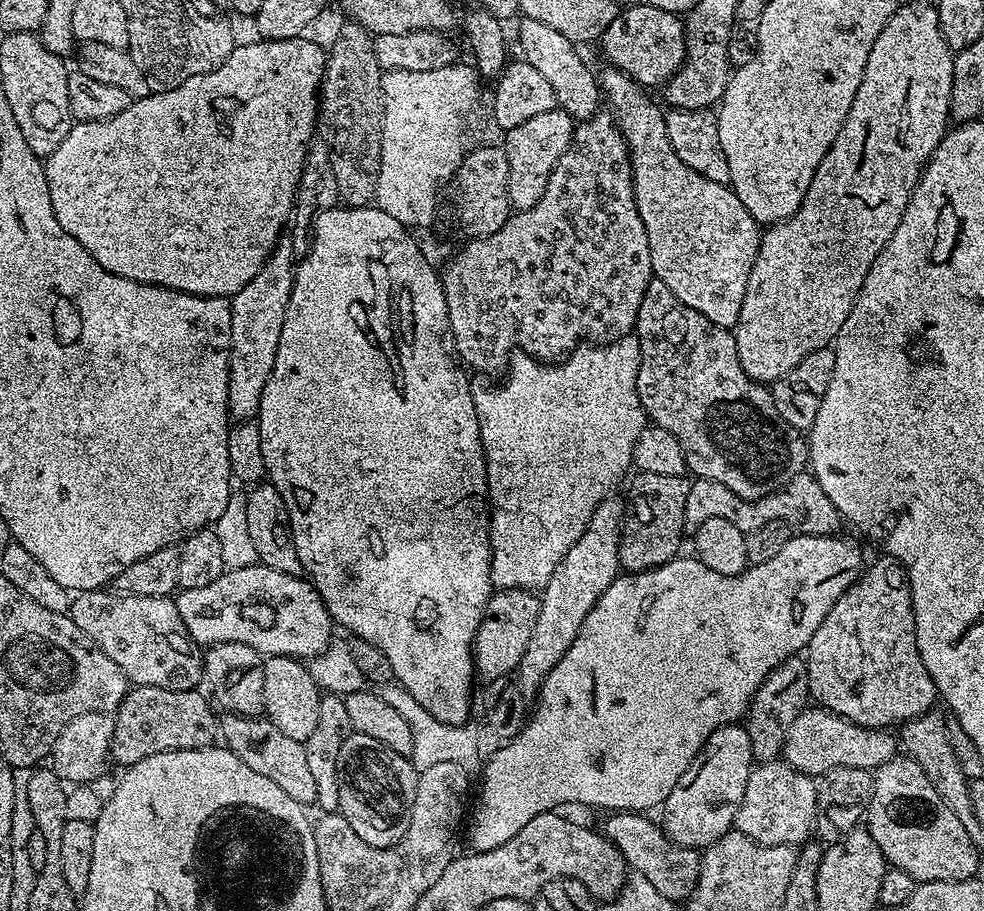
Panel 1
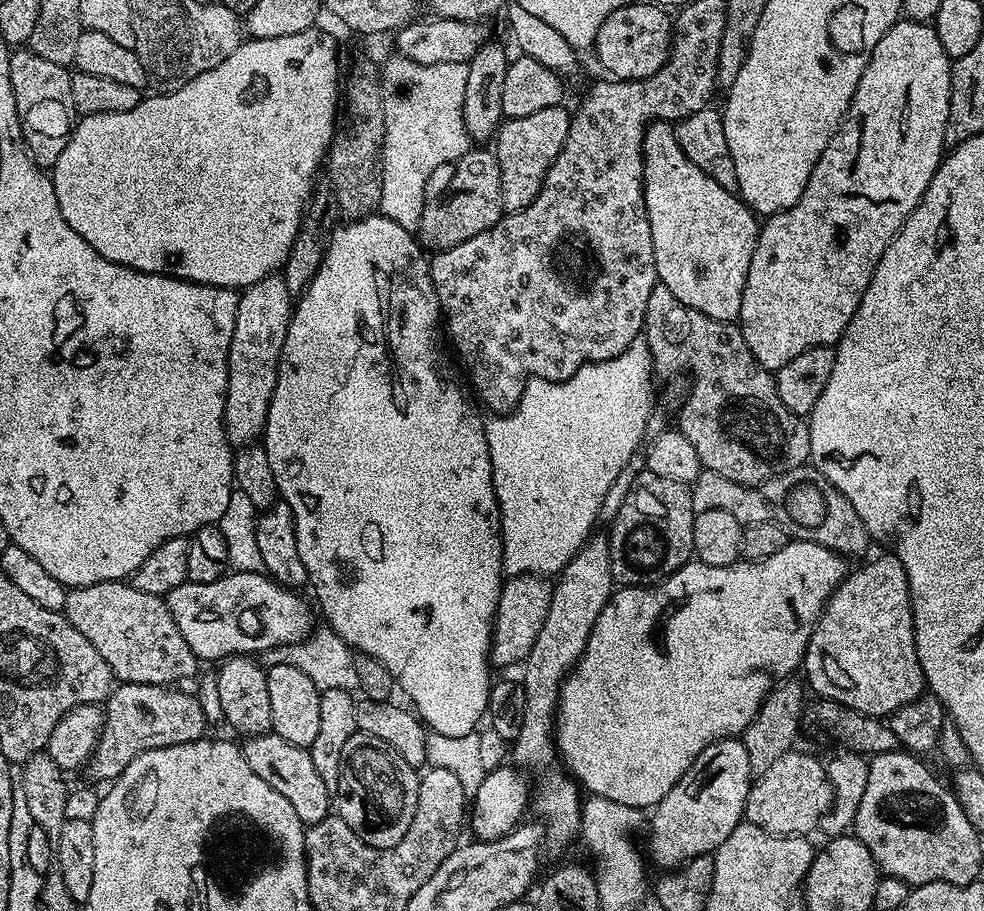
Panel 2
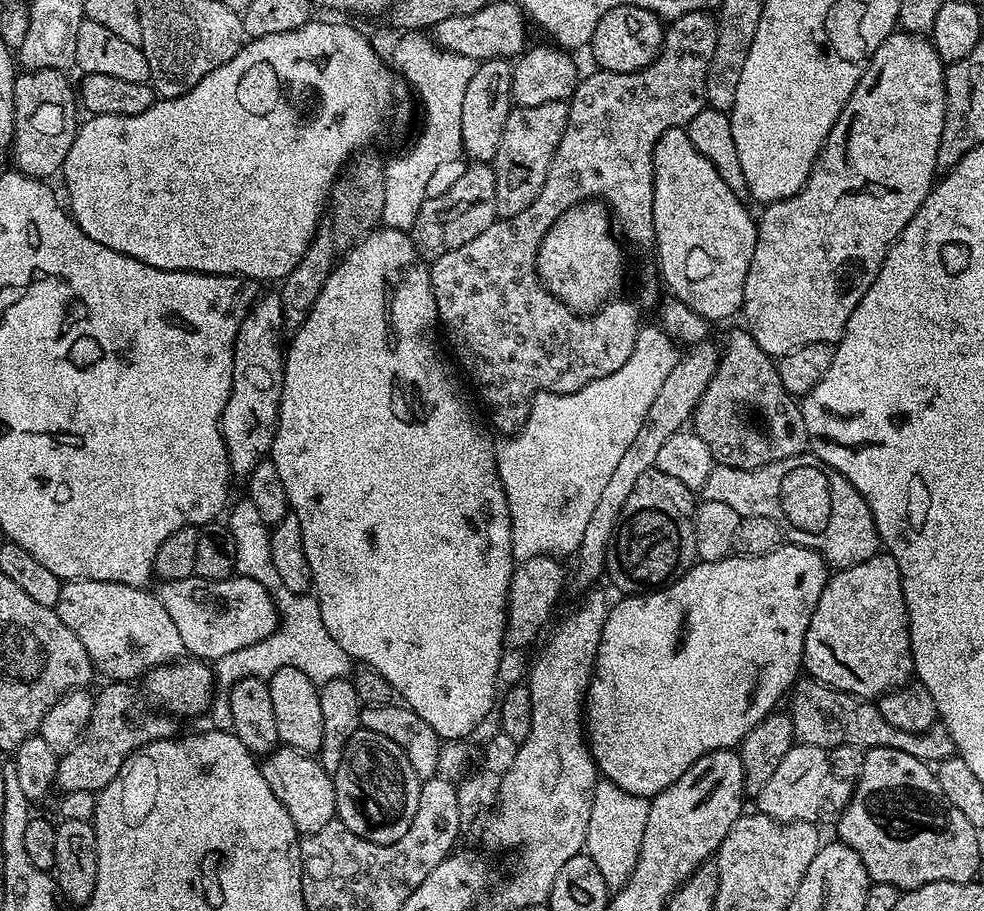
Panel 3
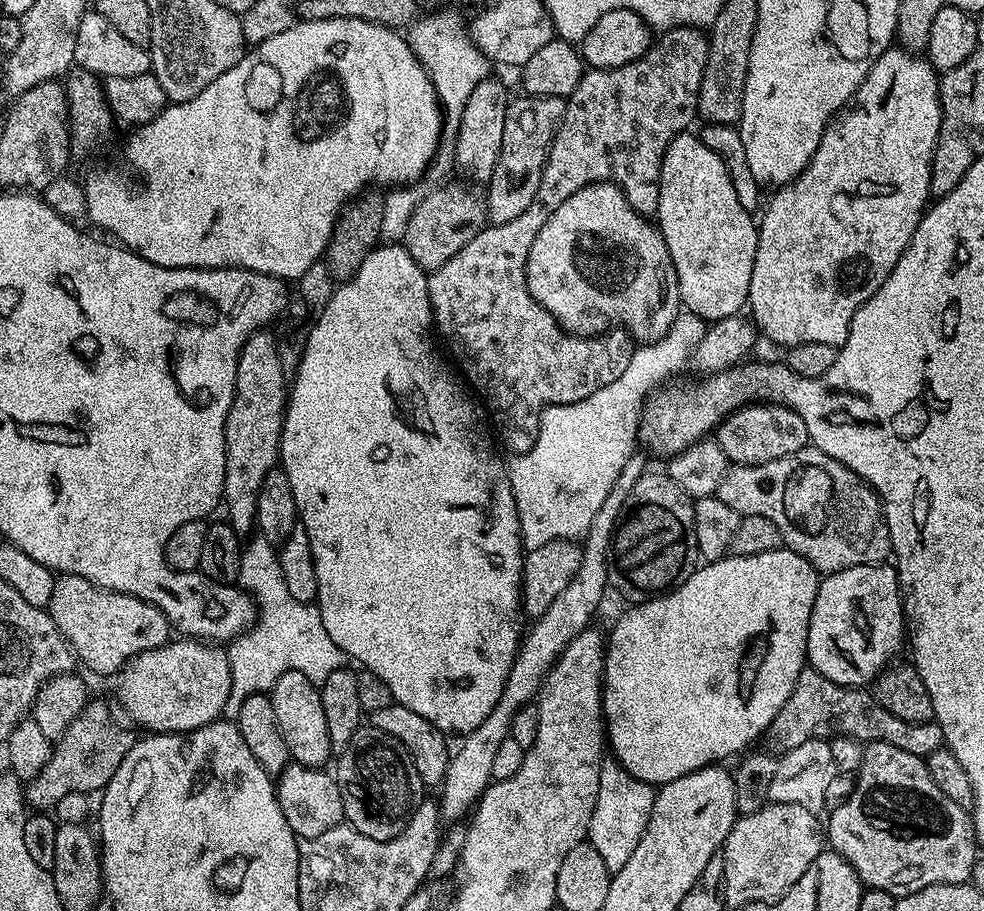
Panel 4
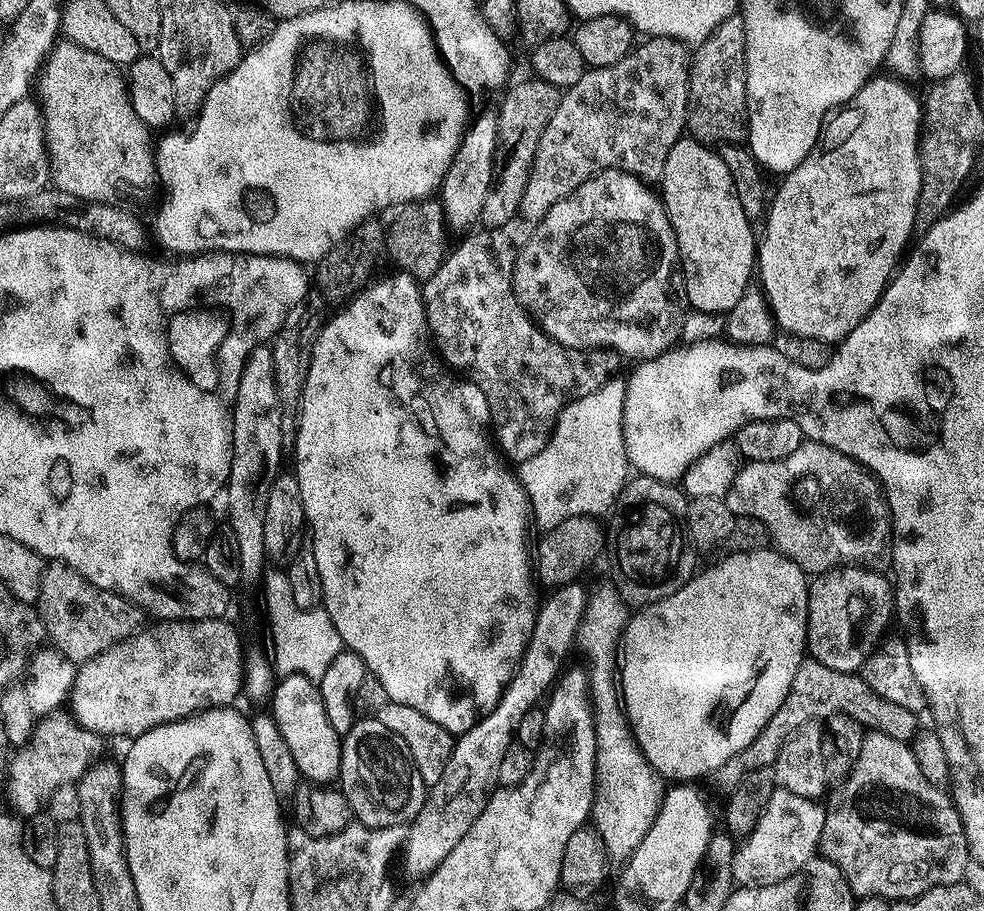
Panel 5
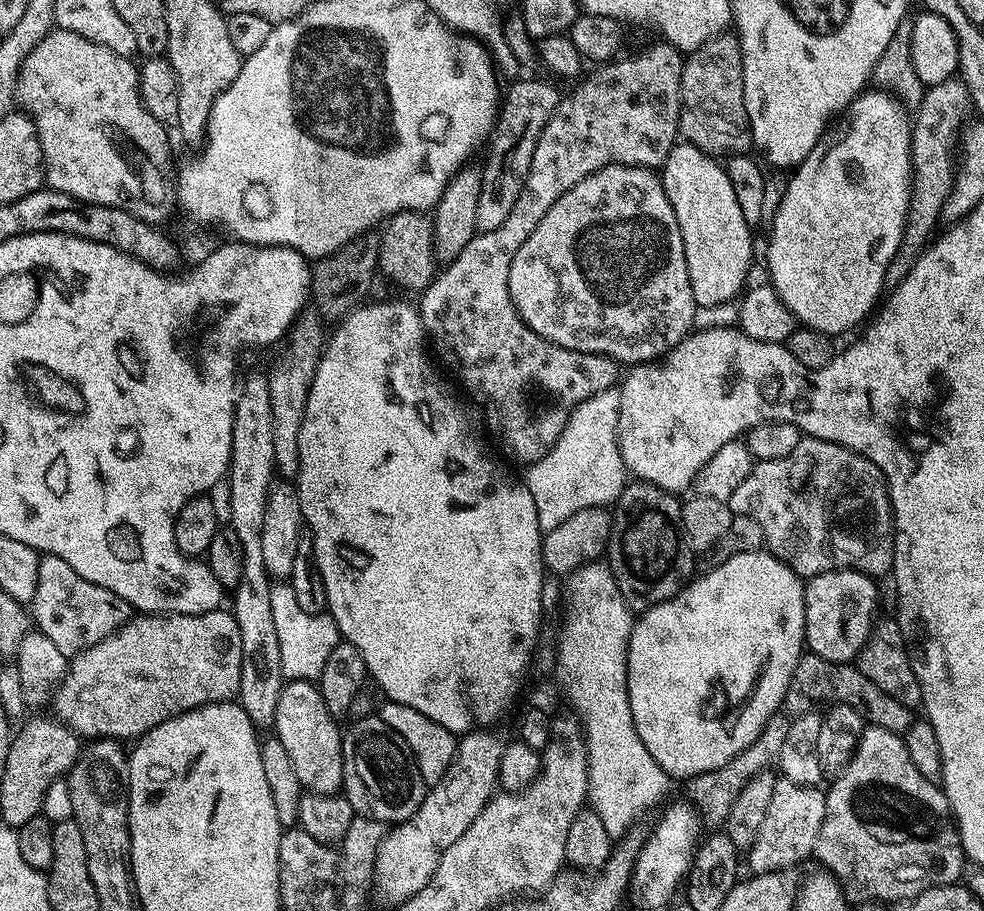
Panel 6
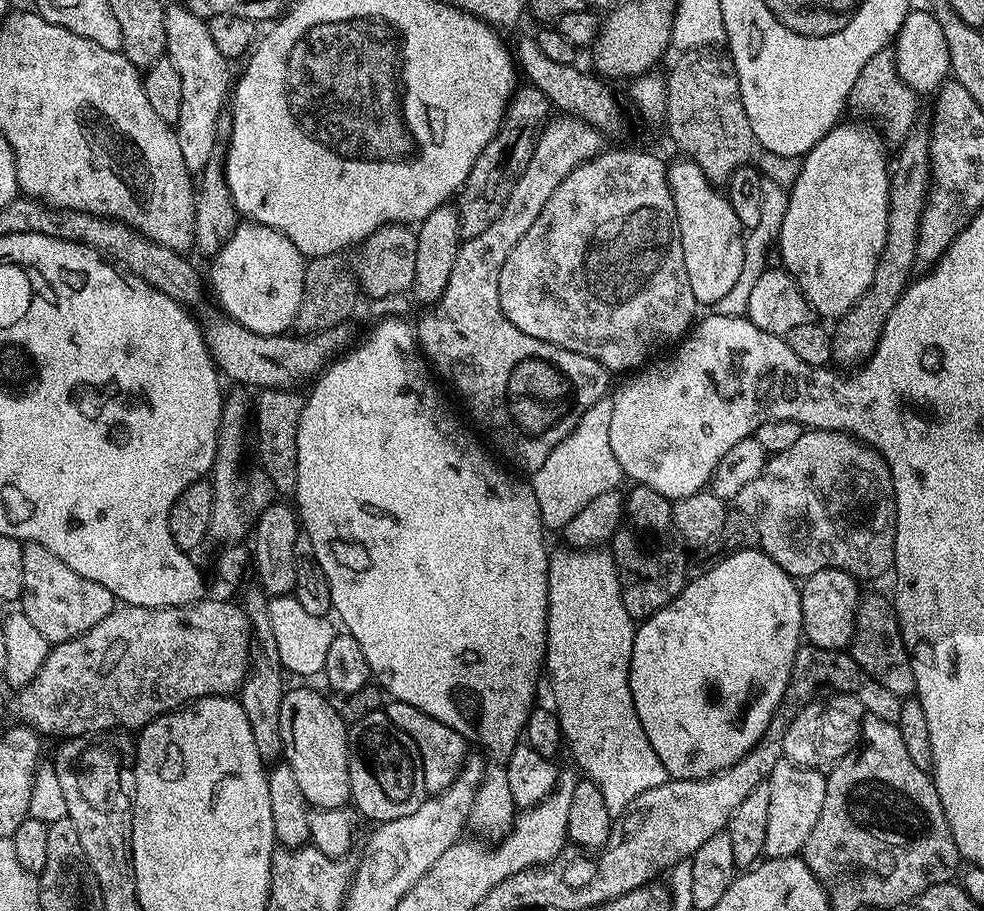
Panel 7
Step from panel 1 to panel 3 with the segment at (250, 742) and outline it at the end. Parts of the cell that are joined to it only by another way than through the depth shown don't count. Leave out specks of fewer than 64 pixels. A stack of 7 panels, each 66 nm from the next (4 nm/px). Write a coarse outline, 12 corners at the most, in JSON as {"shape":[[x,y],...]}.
{"shape":[[277,746],[260,773],[297,833],[337,819],[336,781],[315,755]]}

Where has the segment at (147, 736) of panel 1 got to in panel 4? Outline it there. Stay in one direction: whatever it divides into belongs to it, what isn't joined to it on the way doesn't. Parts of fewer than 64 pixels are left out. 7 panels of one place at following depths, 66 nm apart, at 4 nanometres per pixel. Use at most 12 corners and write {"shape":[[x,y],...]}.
{"shape":[[89,699],[27,781],[27,803],[99,793],[132,749],[133,729]]}

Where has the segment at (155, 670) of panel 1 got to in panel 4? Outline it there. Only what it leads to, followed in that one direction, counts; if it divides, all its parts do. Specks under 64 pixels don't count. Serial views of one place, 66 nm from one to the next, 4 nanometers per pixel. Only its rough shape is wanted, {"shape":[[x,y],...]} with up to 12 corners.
{"shape":[[56,576],[47,612],[75,659],[111,677],[170,639],[142,598]]}

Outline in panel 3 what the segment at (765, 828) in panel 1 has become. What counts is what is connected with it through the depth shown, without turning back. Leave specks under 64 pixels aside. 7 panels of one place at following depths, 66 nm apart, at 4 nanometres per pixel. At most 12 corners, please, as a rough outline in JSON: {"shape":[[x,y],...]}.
{"shape":[[796,742],[754,798],[775,820],[816,822],[828,752]]}

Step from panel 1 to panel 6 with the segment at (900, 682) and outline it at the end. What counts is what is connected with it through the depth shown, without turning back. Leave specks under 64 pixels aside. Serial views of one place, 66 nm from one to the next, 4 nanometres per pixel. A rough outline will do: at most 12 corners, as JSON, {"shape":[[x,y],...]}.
{"shape":[[834,568],[804,585],[804,642],[852,664],[877,623],[877,581]]}

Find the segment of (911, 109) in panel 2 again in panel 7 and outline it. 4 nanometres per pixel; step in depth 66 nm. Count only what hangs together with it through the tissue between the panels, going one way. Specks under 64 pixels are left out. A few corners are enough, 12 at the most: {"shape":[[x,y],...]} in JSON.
{"shape":[[837,123],[803,157],[778,241],[817,317],[874,282],[886,141]]}

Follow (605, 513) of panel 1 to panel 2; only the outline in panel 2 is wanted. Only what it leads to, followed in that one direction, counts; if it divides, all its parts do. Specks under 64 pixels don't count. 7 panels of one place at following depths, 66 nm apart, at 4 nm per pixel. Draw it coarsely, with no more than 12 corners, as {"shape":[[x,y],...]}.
{"shape":[[607,535],[555,581],[522,665],[521,769],[557,763],[560,685],[614,591]]}

